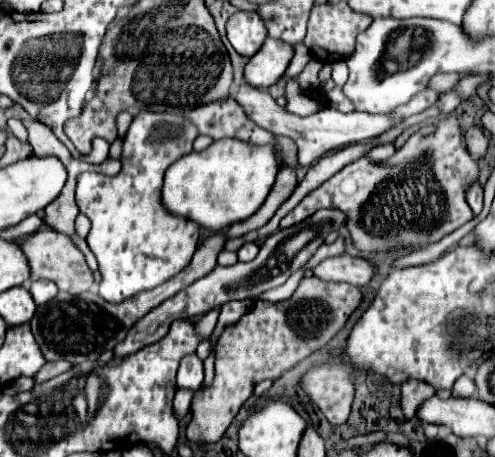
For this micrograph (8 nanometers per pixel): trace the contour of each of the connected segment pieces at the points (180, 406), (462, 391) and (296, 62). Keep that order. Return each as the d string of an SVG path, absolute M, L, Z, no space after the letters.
M178 390L178 392L176 392L176 396L174 396L174 412L176 412L180 418L188 414L192 396L194 396L192 390Z
M460 376L460 378L454 382L454 390L456 390L460 396L476 396L476 384L474 384L468 376Z
M298 44L294 48L294 58L292 58L292 62L290 62L288 70L286 70L286 76L288 78L296 78L304 70L306 62L308 62L308 48L304 44Z

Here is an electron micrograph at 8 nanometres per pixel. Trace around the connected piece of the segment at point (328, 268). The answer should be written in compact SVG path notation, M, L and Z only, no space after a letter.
M342 254L336 258L326 258L322 264L318 264L314 268L314 276L326 282L348 282L358 288L364 288L374 276L374 264L364 258Z

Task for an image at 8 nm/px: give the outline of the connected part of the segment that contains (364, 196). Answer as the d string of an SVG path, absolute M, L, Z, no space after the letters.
M450 116L444 124L420 128L384 164L360 158L344 166L286 214L280 228L300 224L318 208L338 208L348 214L350 238L362 252L382 252L398 246L422 248L474 218L466 202L466 190L472 180L478 180L478 174L478 162L468 154L456 118Z

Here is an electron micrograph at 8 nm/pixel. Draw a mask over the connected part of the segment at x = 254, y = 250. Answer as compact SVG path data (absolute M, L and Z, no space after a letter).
M246 242L246 244L238 250L238 260L240 260L240 262L250 262L256 254L258 254L258 244Z

